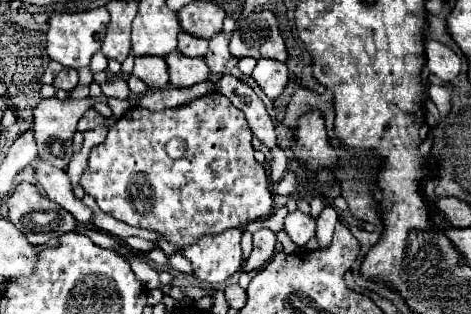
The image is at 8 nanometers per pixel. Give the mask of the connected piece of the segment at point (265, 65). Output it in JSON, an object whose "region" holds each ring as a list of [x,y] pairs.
{"region":[[[259,59],[251,77],[257,81],[257,85],[263,89],[263,93],[267,97],[275,99],[275,97],[281,95],[283,87],[287,85],[289,71],[287,71],[287,65],[281,63],[281,61]]]}

